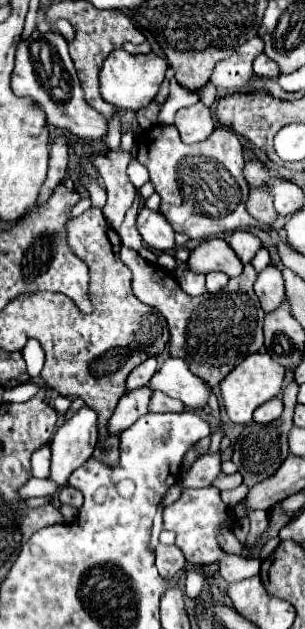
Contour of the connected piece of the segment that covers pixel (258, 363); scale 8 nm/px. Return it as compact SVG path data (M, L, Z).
M249 355L245 363L239 363L229 377L221 381L221 395L223 395L223 405L227 409L227 415L233 423L249 423L253 417L253 411L263 405L265 401L273 399L279 395L285 379L285 369L279 363L273 363L269 355Z

